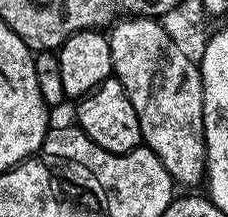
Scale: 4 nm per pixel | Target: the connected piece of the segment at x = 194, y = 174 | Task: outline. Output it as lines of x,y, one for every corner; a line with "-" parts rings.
154,18
119,19
108,32
112,76
122,83
132,110
136,110
136,118
140,118
142,144
164,162
164,170
179,185
201,185
206,170
202,69
162,30
163,25

